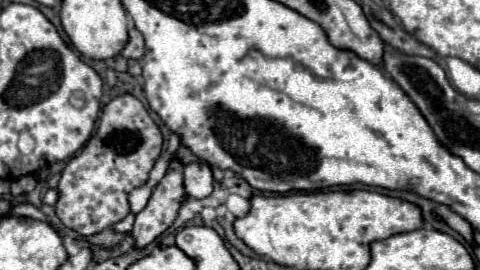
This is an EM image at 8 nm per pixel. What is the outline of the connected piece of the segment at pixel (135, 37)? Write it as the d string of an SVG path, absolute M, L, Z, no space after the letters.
M130 26L128 28L128 42L126 42L124 50L122 50L122 56L128 58L128 60L130 58L138 60L138 58L142 58L142 54L144 54L144 38L134 26Z

